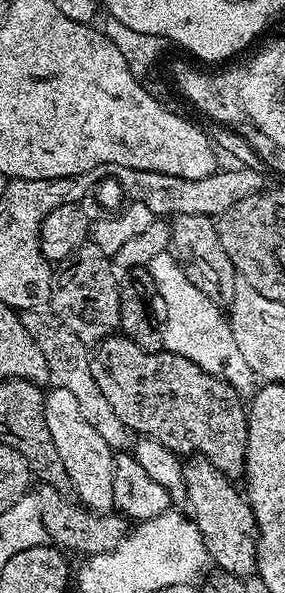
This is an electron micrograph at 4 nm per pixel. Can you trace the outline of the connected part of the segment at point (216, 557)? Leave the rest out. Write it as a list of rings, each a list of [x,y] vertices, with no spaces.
[[[199,457],[189,458],[184,463],[184,484],[186,485],[184,494],[186,507],[190,512],[192,522],[198,525],[198,529],[202,533],[202,541],[208,550],[209,560],[219,570],[231,575],[248,577],[249,574],[251,576],[256,570],[256,518],[250,509],[247,498],[241,492],[240,495],[236,492],[237,484],[227,475],[223,475],[209,459]]]

